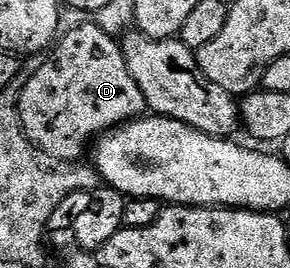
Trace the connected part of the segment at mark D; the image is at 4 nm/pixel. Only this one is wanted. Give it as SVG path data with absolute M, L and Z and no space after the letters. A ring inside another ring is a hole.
M95 25L82 26L79 30L64 35L54 45L54 52L55 56L48 55L43 60L41 70L37 70L37 74L29 78L25 90L19 92L19 117L27 137L46 156L60 162L79 162L82 161L87 143L89 148L92 141L111 129L140 119L148 111L148 106L137 82L133 82L133 74L129 74L120 41L105 30Z

